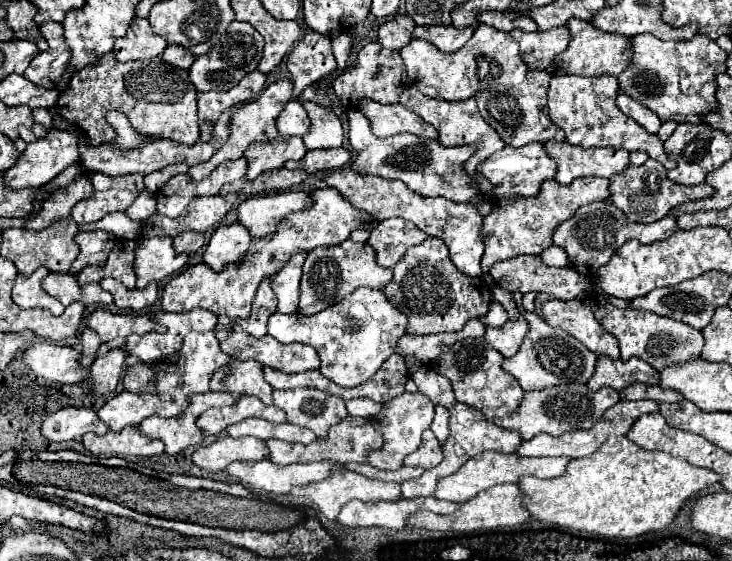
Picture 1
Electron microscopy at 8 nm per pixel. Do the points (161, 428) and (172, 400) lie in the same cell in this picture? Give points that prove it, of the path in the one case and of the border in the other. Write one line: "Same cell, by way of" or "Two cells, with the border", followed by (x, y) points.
Two cells, with the border (138, 426), (148, 417), (160, 416), (168, 418), (180, 415), (188, 406), (192, 395), (209, 392)

